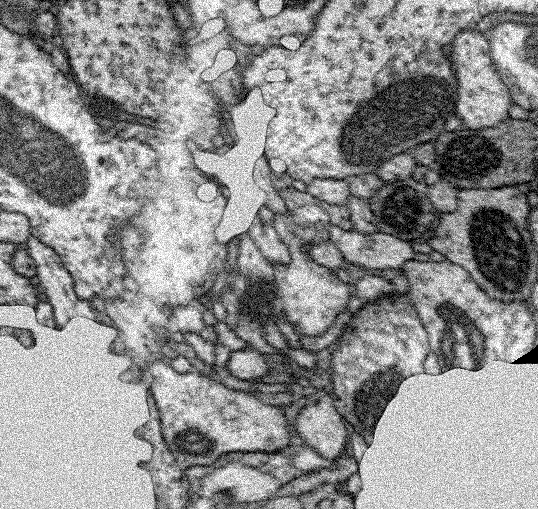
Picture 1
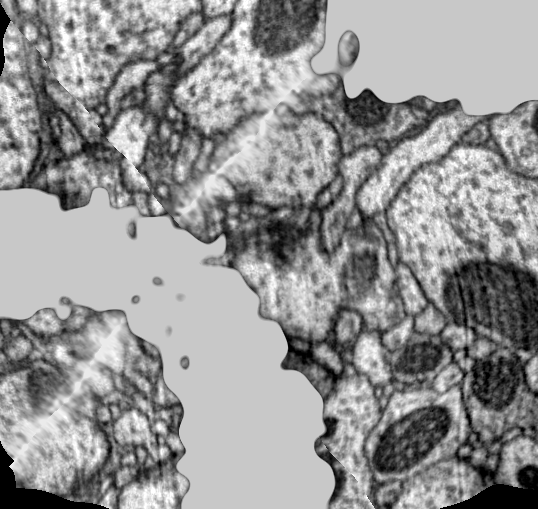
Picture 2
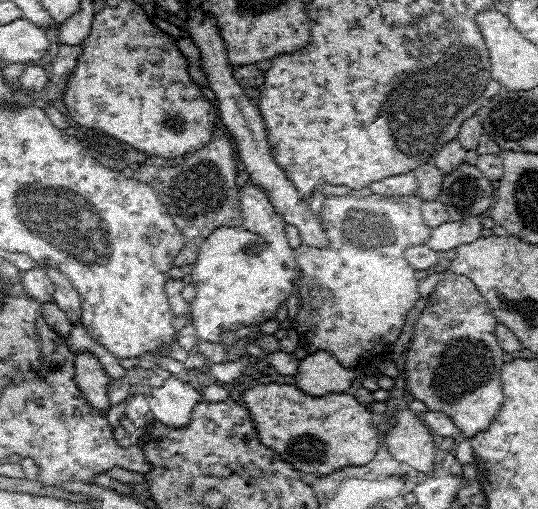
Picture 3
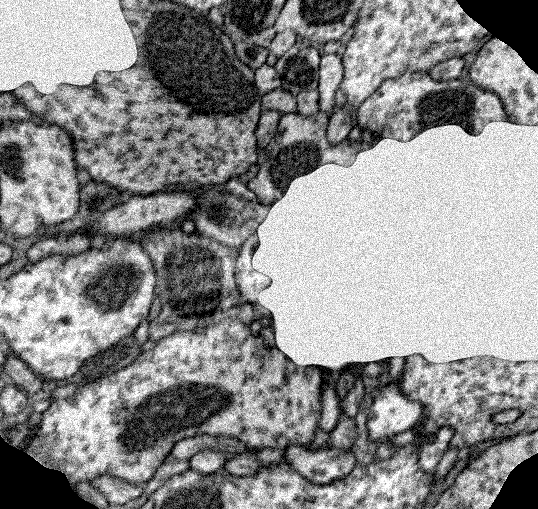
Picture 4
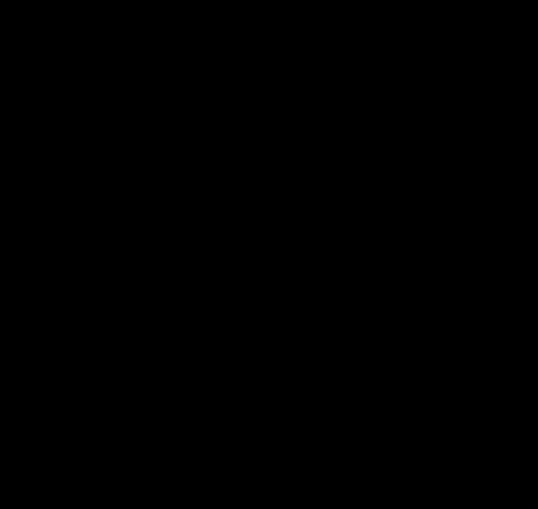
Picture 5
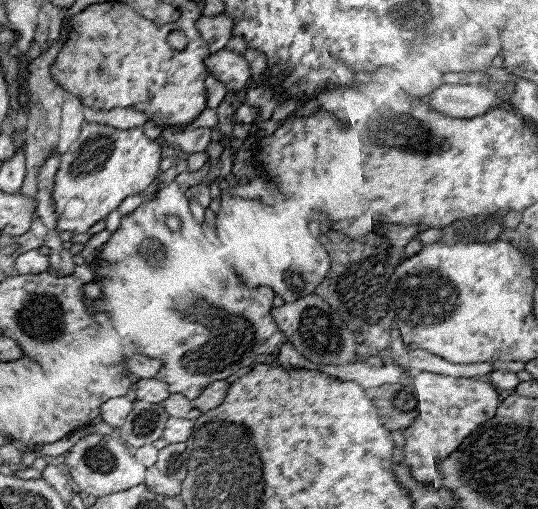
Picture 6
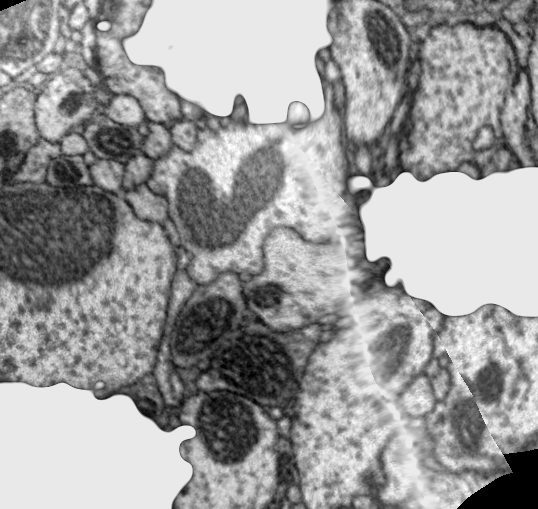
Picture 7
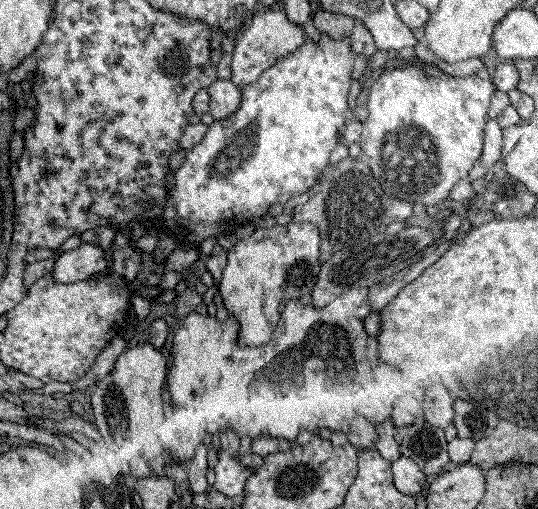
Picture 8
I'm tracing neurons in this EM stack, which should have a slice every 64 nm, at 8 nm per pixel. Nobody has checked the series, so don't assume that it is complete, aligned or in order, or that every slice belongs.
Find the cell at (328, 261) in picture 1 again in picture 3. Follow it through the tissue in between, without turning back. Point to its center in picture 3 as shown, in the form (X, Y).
(420, 257)

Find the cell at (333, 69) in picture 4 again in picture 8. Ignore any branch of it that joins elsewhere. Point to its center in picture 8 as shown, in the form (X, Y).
(408, 478)

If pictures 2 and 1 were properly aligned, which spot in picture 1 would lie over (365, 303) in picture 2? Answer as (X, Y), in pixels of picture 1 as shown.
(326, 235)

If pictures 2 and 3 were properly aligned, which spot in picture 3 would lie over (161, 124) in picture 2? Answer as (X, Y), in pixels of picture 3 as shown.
(141, 375)

